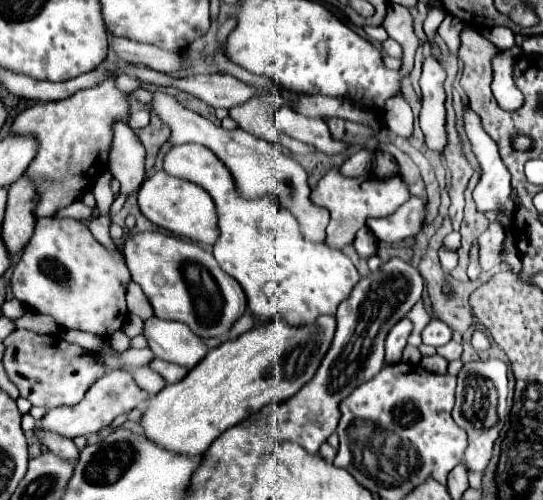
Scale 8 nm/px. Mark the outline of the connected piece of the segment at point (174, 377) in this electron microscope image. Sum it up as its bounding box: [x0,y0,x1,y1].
[150,357,188,383]

